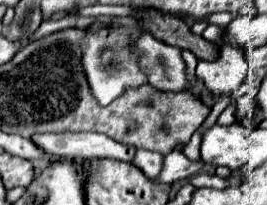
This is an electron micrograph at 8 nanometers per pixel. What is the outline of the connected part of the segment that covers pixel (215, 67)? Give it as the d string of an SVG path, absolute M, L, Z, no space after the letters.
M229 45L220 49L217 60L197 64L197 78L205 84L205 88L209 90L215 102L207 120L193 134L190 142L183 147L184 154L190 160L195 162L200 160L199 146L203 132L211 128L217 122L217 114L233 102L231 94L243 84L248 71L249 66L243 52Z

